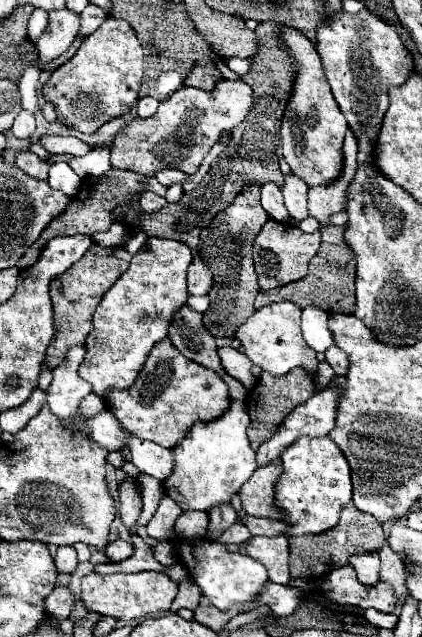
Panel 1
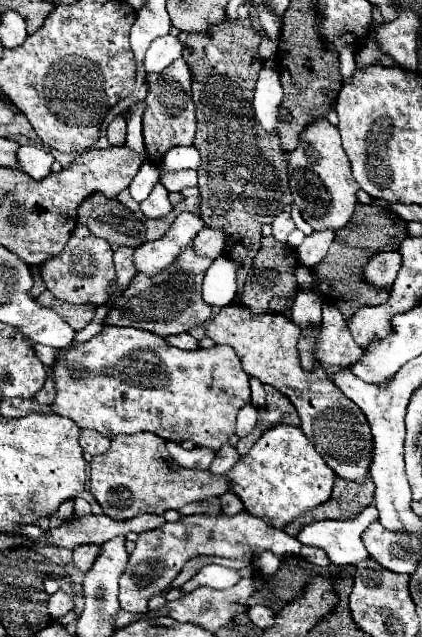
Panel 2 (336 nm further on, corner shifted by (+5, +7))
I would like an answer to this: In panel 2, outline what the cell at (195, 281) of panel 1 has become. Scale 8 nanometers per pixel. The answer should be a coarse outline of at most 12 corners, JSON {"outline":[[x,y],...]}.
{"outline":[[202,228],[194,238],[200,256],[218,258],[226,248],[222,230]]}

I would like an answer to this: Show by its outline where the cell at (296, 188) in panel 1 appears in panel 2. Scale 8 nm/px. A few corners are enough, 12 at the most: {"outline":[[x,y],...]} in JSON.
{"outline":[[282,212],[272,222],[272,236],[286,242],[294,230],[294,222],[288,212]]}

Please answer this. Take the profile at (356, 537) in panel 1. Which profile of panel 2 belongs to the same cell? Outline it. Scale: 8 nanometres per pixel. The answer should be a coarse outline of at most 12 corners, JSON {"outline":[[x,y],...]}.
{"outline":[[336,478],[328,502],[284,526],[286,534],[316,520],[352,520],[374,500],[364,482]]}

